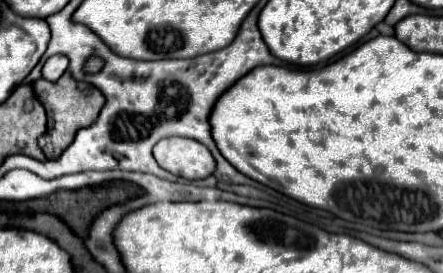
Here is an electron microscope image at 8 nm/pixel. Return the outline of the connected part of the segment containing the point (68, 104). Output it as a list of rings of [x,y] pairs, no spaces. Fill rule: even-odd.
[[[69,71],[57,83],[39,79],[35,83],[35,93],[37,93],[39,101],[43,103],[45,111],[49,115],[53,115],[53,127],[51,127],[51,133],[49,133],[49,139],[53,143],[53,157],[59,157],[65,151],[65,147],[73,141],[73,137],[75,137],[75,133],[79,129],[91,125],[97,119],[97,115],[99,115],[99,111],[101,111],[101,107],[105,103],[103,93],[95,85],[75,81]]]

